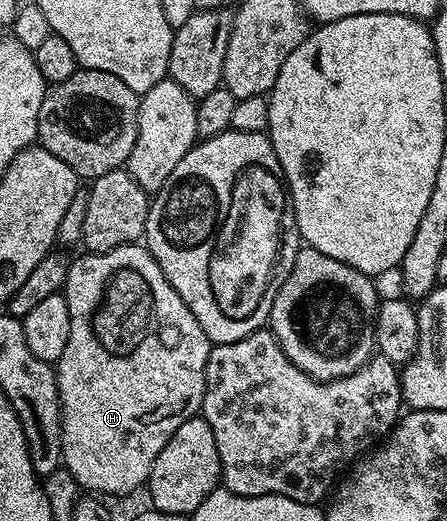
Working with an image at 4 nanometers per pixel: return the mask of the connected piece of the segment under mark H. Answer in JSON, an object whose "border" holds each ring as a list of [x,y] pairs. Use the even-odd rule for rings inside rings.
{"border":[[[131,243],[121,245],[115,249],[109,249],[106,253],[83,252],[83,257],[73,258],[70,261],[70,270],[66,276],[64,286],[64,296],[68,303],[68,315],[70,316],[70,330],[68,331],[68,347],[64,347],[64,355],[60,355],[60,359],[56,363],[56,372],[58,374],[58,398],[62,404],[62,463],[65,472],[70,472],[74,476],[74,481],[78,485],[83,485],[83,490],[89,491],[94,495],[106,495],[102,493],[134,493],[138,488],[145,486],[150,479],[150,468],[152,463],[156,463],[156,455],[160,455],[160,451],[164,451],[164,443],[168,443],[168,439],[172,439],[172,435],[176,431],[176,427],[180,427],[180,423],[184,423],[188,419],[199,416],[202,400],[204,399],[204,391],[206,390],[206,364],[208,363],[208,355],[210,354],[212,343],[208,339],[208,335],[204,335],[204,331],[200,327],[200,323],[196,323],[196,315],[192,315],[192,311],[188,311],[188,303],[184,303],[184,299],[180,299],[180,295],[176,295],[176,287],[172,287],[172,283],[168,283],[168,279],[164,275],[164,271],[160,271],[160,267],[156,263],[156,259],[152,259],[152,255],[146,250],[145,244]],[[194,395],[194,403],[188,403],[190,407],[194,405],[198,409],[186,409],[186,399]]]}

